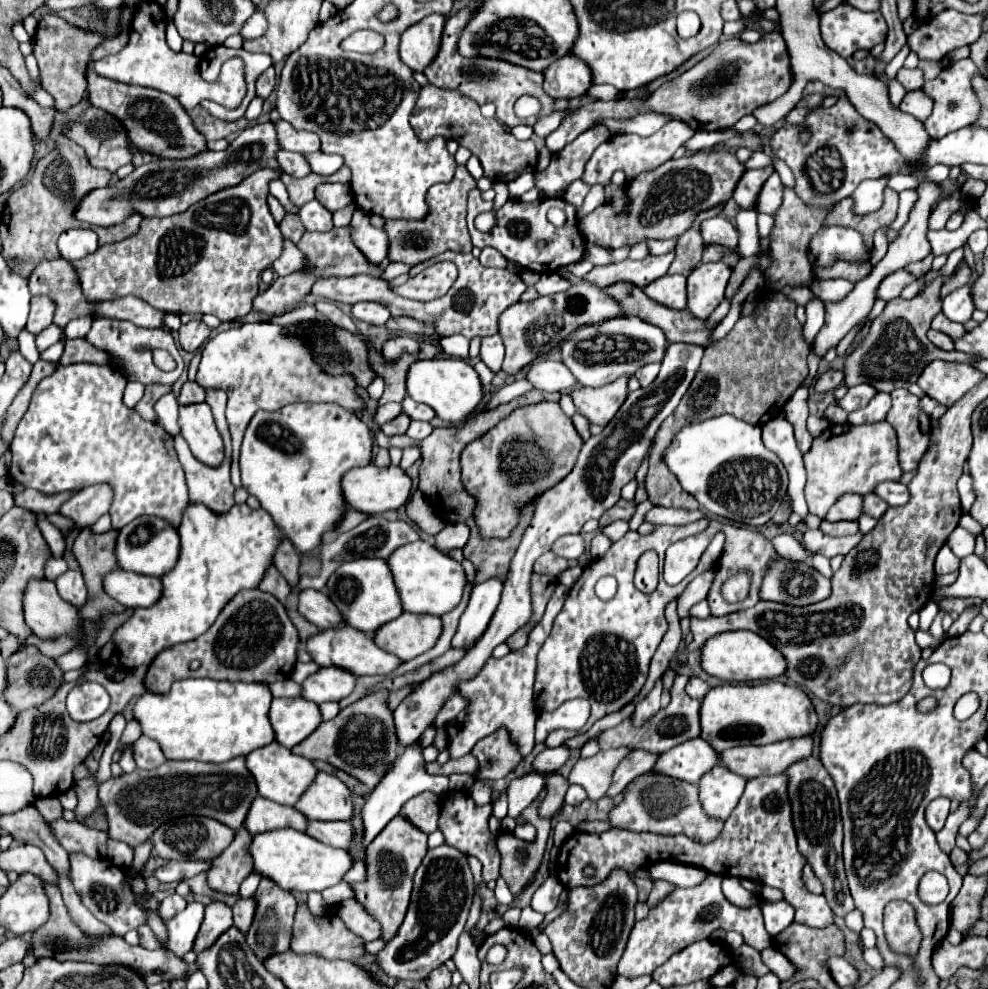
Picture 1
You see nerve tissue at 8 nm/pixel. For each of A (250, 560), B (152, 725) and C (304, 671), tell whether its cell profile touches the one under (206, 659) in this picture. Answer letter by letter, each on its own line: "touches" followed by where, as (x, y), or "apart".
A: touches (208, 629)
B: touches (184, 679)
C: touches (293, 670)

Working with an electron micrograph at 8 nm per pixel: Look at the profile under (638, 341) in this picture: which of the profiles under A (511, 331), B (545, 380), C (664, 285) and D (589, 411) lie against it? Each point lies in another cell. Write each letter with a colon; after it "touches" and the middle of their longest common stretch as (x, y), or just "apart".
A: touches (589, 324)
B: touches (567, 366)
C: apart
D: touches (604, 385)

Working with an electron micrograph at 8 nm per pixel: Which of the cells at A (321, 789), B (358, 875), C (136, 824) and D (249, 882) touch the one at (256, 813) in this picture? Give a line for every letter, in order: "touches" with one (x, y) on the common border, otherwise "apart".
A: touches (303, 813)
B: apart
C: touches (249, 809)
D: apart

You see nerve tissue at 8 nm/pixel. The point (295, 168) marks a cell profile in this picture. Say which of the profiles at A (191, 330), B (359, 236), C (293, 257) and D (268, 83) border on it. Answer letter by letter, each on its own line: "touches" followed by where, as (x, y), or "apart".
A: apart
B: apart
C: apart
D: apart

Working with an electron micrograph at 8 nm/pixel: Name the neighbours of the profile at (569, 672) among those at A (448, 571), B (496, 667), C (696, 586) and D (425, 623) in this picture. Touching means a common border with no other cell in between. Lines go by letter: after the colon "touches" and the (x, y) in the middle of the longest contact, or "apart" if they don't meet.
A: apart
B: touches (541, 647)
C: touches (693, 579)
D: apart

